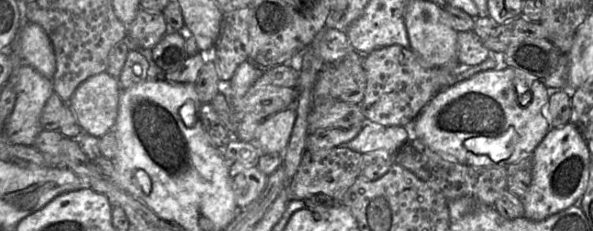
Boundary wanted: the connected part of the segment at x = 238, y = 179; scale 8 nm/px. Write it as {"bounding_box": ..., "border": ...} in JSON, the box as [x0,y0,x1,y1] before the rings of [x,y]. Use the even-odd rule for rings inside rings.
{"bounding_box":[226,160,268,210],"border":[[[226,160],[237,208],[242,210],[256,200],[264,190],[268,177],[256,166]]]}

